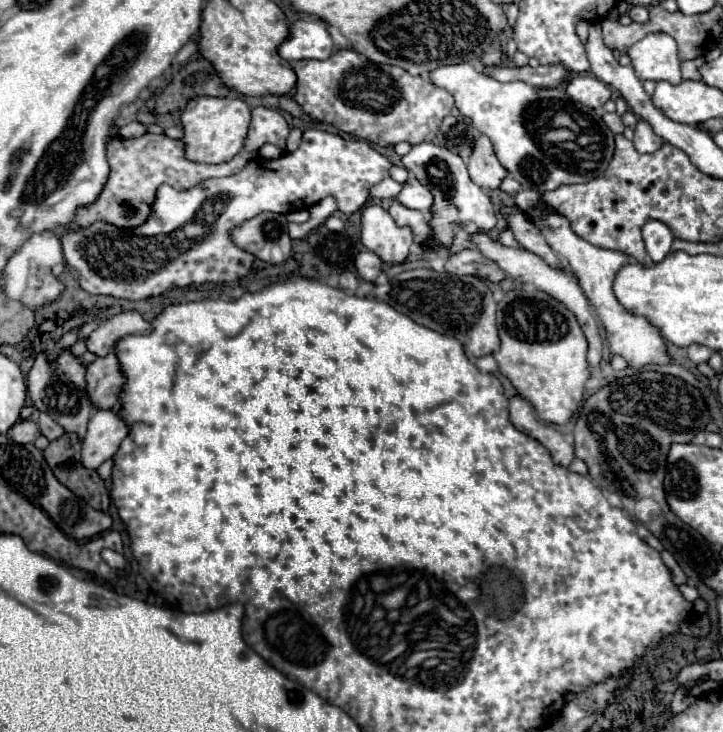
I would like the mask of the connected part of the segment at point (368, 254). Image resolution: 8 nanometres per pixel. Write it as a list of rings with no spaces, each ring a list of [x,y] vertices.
[[[360,251],[354,257],[354,267],[358,277],[362,277],[364,281],[374,281],[382,271],[382,259],[372,251]]]

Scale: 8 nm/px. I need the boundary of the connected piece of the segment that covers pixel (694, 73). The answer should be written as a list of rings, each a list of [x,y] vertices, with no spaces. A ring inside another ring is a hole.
[[[700,57],[700,59],[690,59],[690,61],[684,61],[682,63],[682,77],[684,79],[700,79],[700,67],[704,65],[706,61]]]

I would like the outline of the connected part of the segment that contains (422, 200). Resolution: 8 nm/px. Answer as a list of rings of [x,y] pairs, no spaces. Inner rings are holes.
[[[410,177],[402,185],[402,191],[396,195],[396,201],[408,209],[418,209],[422,213],[428,213],[432,205],[432,193],[426,187],[422,187],[414,177]]]

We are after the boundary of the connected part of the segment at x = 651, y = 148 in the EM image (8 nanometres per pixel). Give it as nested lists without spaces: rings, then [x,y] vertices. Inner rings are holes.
[[[638,121],[636,129],[634,129],[634,147],[640,153],[654,153],[662,147],[664,139],[660,139],[658,135],[654,135],[652,127],[646,121]]]

